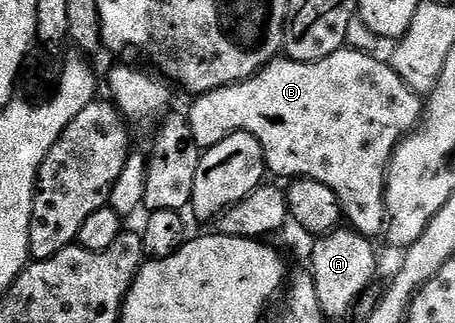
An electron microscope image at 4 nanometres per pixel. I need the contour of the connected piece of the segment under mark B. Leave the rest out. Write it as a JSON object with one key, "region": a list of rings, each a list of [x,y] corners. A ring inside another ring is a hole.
{"region":[[[351,48],[334,52],[317,62],[296,62],[281,56],[252,78],[211,90],[191,101],[192,107],[187,107],[186,113],[201,151],[232,134],[252,134],[262,144],[264,161],[271,173],[273,170],[287,180],[313,178],[326,184],[326,188],[338,196],[351,229],[373,240],[385,233],[389,217],[384,189],[392,154],[405,134],[411,134],[419,126],[425,107],[421,95],[413,92],[387,61]]]}

